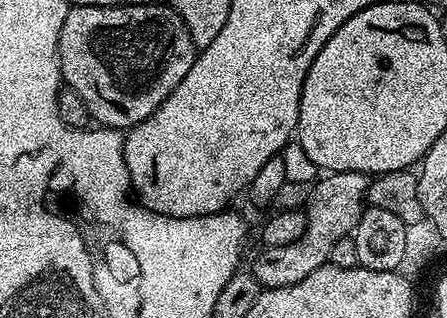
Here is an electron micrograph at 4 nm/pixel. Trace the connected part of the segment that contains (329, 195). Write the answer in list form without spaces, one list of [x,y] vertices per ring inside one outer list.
[[[357,171],[328,172],[320,176],[309,193],[309,204],[305,209],[305,235],[301,235],[297,243],[289,243],[285,247],[264,248],[263,254],[256,259],[253,272],[260,286],[263,289],[289,287],[293,283],[301,283],[301,279],[307,278],[308,275],[313,275],[317,267],[328,264],[329,251],[333,251],[337,239],[354,234],[365,208],[368,184],[368,174]]]

